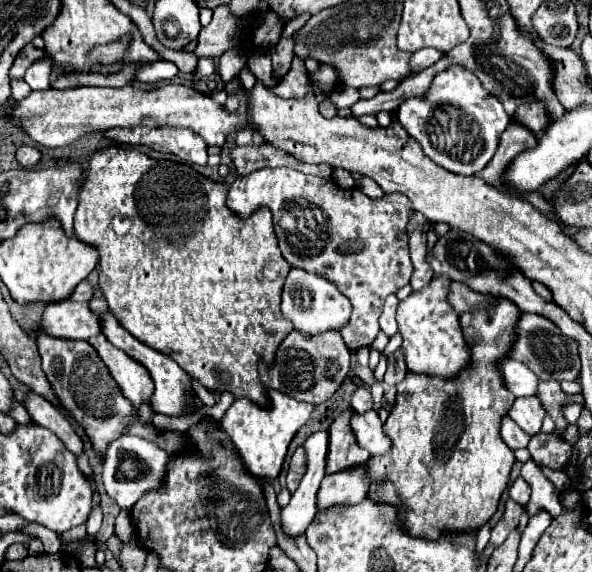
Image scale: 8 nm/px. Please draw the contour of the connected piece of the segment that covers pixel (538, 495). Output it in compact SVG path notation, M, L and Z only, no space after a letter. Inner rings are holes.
M528 460L522 466L522 478L530 484L532 488L532 496L528 502L528 512L530 516L536 514L538 510L546 510L552 516L560 514L560 504L558 504L558 490L554 488L554 484L540 472L540 468L536 466L534 460Z

